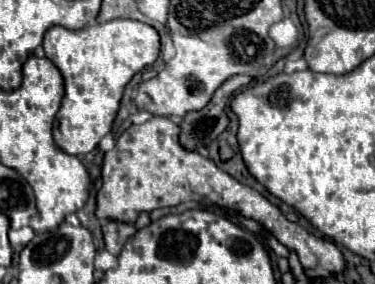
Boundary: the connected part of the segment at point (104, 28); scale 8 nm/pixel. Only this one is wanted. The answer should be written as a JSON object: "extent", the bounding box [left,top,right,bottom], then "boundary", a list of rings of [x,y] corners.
{"extent":[43,19,159,155],"boundary":[[[131,19],[97,23],[91,27],[83,27],[79,31],[71,31],[55,25],[45,33],[43,49],[45,49],[45,57],[61,71],[65,79],[65,97],[61,101],[61,109],[57,113],[57,121],[53,129],[55,145],[69,155],[87,155],[111,131],[125,85],[131,81],[135,73],[139,73],[143,67],[151,65],[157,59],[159,35],[151,25],[141,21],[131,21]]]}

